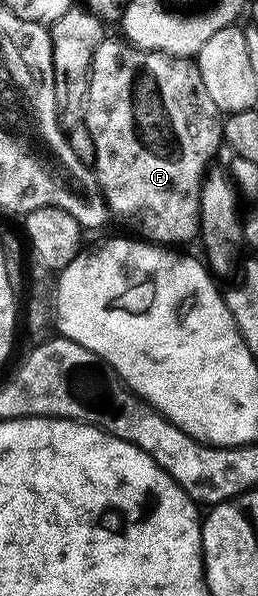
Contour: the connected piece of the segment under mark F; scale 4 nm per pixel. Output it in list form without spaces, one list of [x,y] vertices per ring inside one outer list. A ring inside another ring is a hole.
[[[104,38],[95,48],[92,54],[90,80],[87,92],[87,112],[85,123],[89,134],[93,134],[93,146],[95,147],[95,163],[93,176],[99,179],[98,191],[103,194],[103,201],[107,203],[108,213],[115,216],[127,228],[132,228],[136,237],[160,246],[179,246],[175,244],[187,244],[191,239],[200,235],[199,231],[199,199],[203,190],[203,181],[212,167],[215,155],[223,144],[223,121],[219,107],[209,98],[209,90],[205,90],[205,82],[201,82],[198,63],[186,56],[176,56],[167,51],[139,48],[138,45],[128,42],[126,39],[110,40]]]

